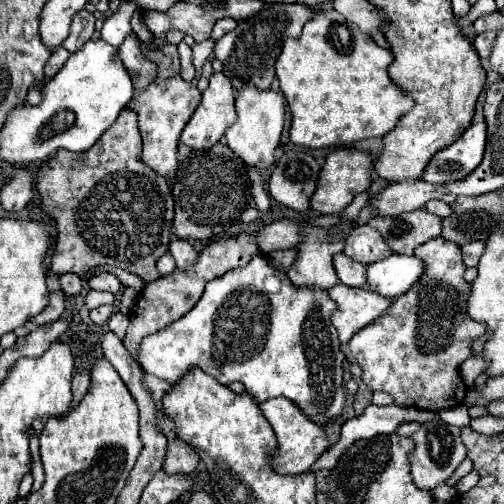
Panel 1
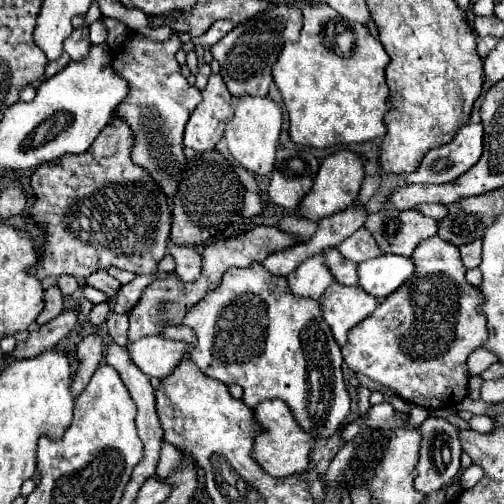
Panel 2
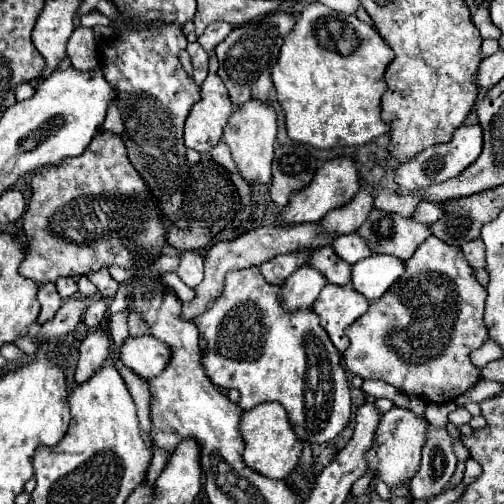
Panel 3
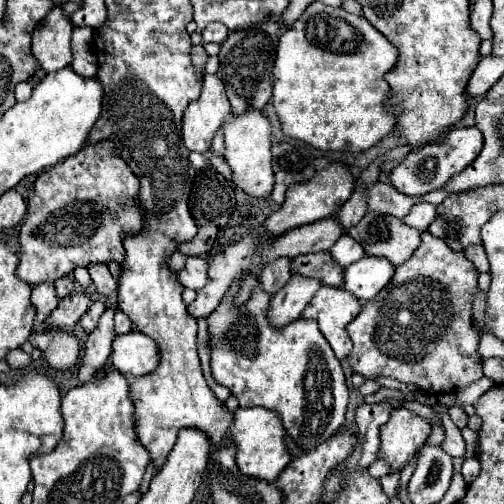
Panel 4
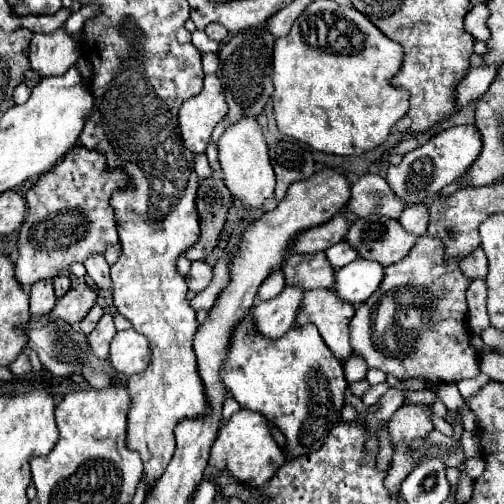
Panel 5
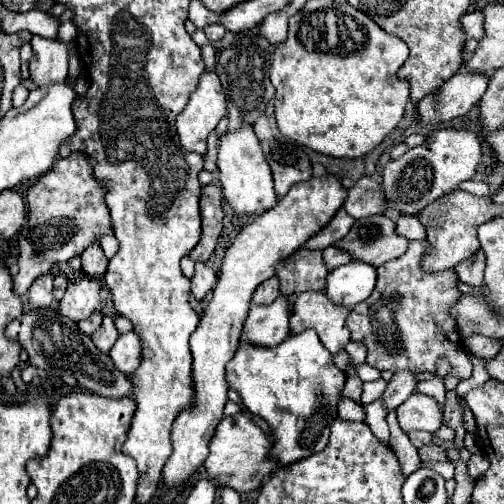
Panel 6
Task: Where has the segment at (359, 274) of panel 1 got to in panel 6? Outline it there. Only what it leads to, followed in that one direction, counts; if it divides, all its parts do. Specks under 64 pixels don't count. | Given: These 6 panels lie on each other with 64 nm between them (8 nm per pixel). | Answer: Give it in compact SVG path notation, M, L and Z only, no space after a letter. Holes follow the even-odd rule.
M298 248L280 268L276 268L282 294L298 294L306 290L324 290L328 268L322 252L308 252Z

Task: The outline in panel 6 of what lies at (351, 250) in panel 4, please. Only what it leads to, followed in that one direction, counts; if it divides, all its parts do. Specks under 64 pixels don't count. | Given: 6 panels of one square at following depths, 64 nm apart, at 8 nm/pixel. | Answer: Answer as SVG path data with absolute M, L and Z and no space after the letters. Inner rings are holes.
M328 246L322 254L324 254L324 262L326 262L328 270L334 270L334 268L348 264L352 260L352 256L348 252L344 252L342 248L336 248L336 246Z

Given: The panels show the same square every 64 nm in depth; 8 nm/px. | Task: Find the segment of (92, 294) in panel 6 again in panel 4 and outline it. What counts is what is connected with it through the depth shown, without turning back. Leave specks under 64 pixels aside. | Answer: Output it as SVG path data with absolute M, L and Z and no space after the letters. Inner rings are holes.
M74 292L74 296L66 296L58 302L58 308L46 320L48 328L60 328L64 332L72 332L74 324L82 318L82 314L90 308L92 300L84 292Z

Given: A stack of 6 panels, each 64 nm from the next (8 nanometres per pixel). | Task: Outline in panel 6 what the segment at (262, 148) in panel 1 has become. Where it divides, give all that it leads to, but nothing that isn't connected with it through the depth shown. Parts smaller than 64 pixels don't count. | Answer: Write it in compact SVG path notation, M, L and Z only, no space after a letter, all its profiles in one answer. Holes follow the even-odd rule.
M242 124L234 132L226 132L218 140L218 172L220 184L224 188L226 202L238 214L262 214L264 210L276 204L272 172L262 152L260 140L252 128L252 124Z

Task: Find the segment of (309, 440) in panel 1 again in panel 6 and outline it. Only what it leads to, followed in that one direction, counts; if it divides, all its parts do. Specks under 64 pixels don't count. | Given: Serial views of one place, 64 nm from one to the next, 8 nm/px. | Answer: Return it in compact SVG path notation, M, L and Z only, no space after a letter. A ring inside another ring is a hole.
M238 412L222 418L222 424L218 424L204 468L216 480L216 484L234 488L236 492L250 492L258 490L272 476L272 472L278 468L278 462L272 456L272 440L268 434L250 418L250 414Z

